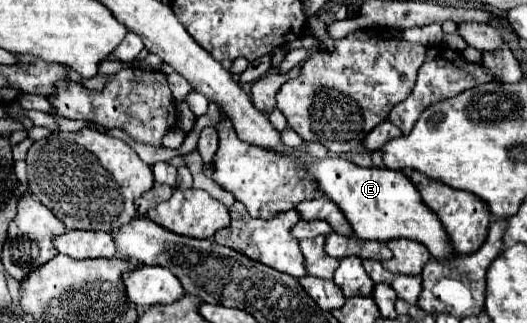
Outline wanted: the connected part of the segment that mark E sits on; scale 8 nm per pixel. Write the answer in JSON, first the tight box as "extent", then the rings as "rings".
{"extent":[304,156,456,262],"rings":[[[330,156],[316,162],[306,162],[304,168],[316,178],[318,192],[332,198],[340,206],[358,238],[380,242],[388,242],[392,238],[408,238],[424,244],[440,262],[456,258],[456,252],[450,244],[448,234],[444,232],[440,218],[432,214],[432,210],[424,204],[420,192],[412,186],[410,178],[406,178],[400,170],[360,168],[350,160]]]}

